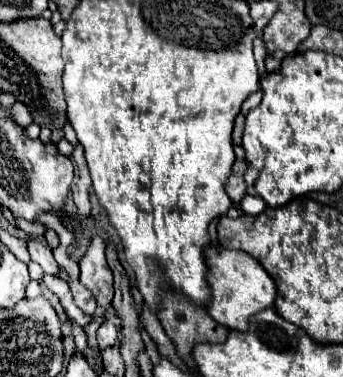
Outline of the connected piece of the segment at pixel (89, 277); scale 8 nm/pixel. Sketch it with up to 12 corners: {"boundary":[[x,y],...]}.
{"boundary":[[91,240],[79,260],[79,282],[103,310],[113,300],[105,242]]}

